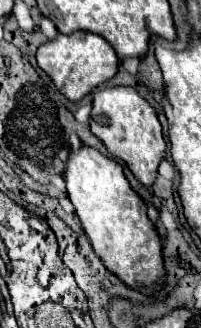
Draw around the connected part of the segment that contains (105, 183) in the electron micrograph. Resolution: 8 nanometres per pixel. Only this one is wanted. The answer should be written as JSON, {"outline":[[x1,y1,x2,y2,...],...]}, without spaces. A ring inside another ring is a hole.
{"outline":[[80,146,78,150,70,150,66,170,64,170,64,180,66,180,66,190,68,198,72,200,76,214,80,218,80,224,84,232,88,234,94,252,102,258,106,268,114,272,124,284,130,288,140,288,140,286,152,286,160,276,164,276,164,264,162,264,162,240,146,216,146,204,144,200,130,188,124,170,118,162,106,158,102,152,98,152,92,146]]}

